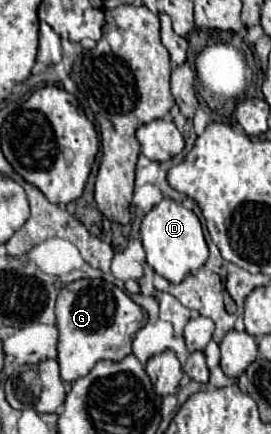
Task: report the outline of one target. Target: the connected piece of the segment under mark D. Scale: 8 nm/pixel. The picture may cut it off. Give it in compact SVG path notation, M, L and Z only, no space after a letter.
M163 199L155 205L141 223L141 239L147 251L147 263L153 271L165 277L169 283L181 283L187 275L195 273L209 257L209 249L203 237L201 221L183 205L177 205L171 199Z

